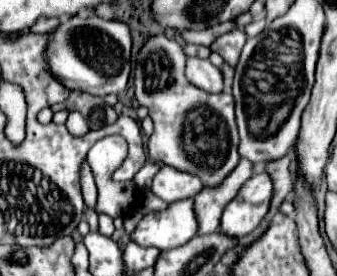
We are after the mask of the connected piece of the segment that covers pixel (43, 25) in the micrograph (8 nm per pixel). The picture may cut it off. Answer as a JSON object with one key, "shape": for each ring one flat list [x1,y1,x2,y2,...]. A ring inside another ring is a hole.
{"shape":[[39,19,39,21,31,27,31,33,51,33,53,29,57,29,57,25,61,25,59,19]]}

